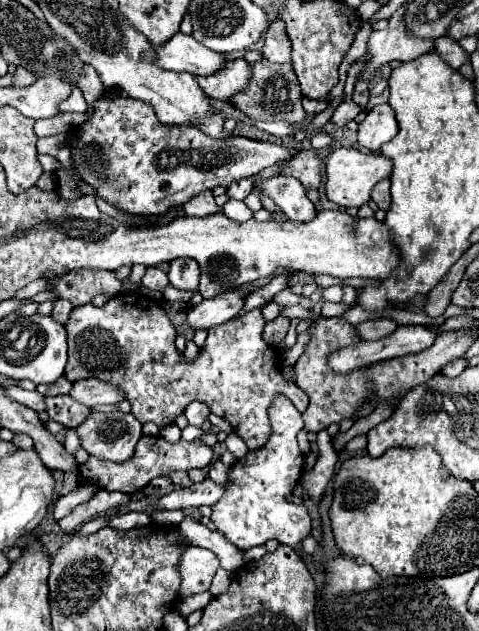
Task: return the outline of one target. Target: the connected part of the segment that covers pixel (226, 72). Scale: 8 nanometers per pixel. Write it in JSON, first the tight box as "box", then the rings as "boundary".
{"box":[197,59,251,101],"boundary":[[[231,59],[221,71],[207,77],[197,77],[197,83],[211,99],[229,101],[233,93],[239,93],[241,87],[249,83],[249,73],[251,69],[245,59]]]}

